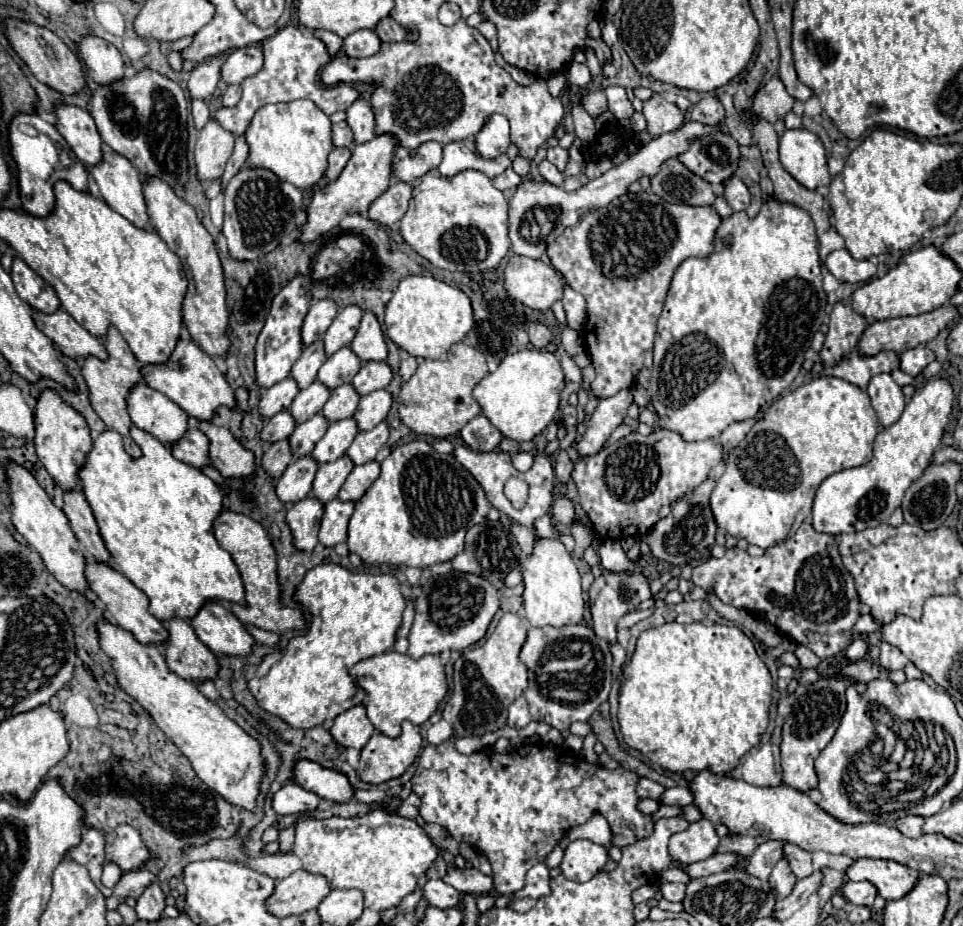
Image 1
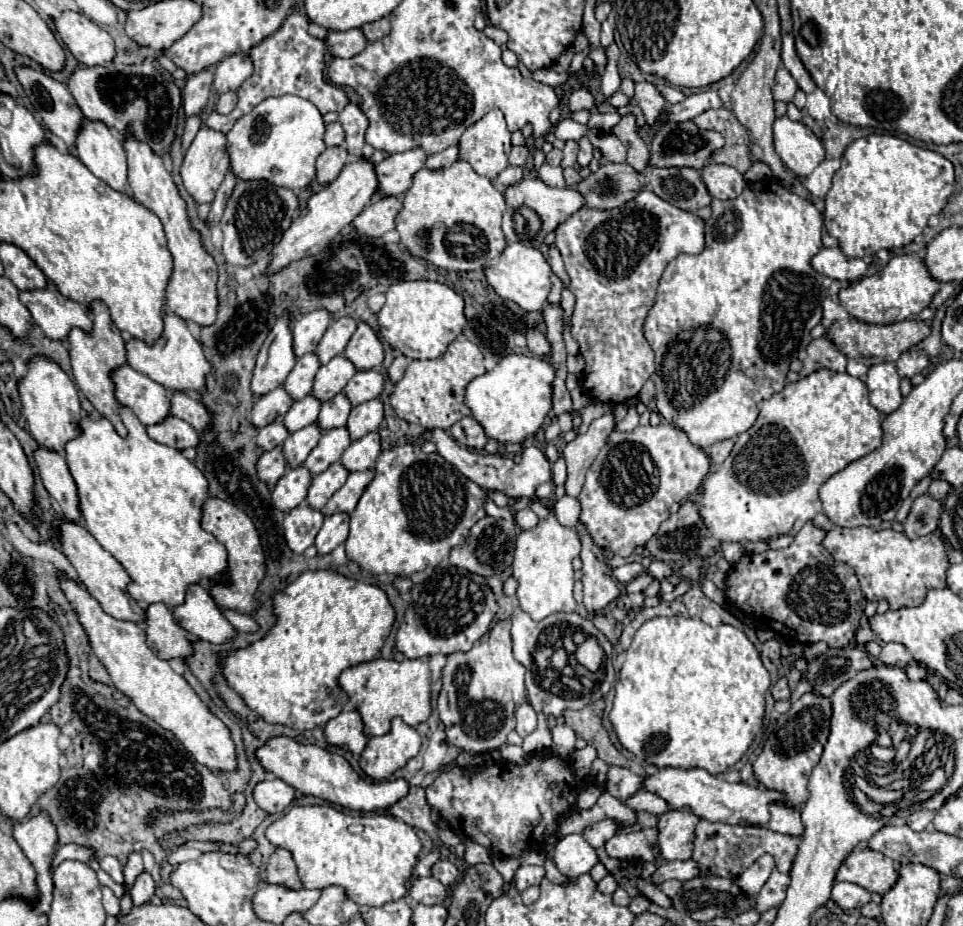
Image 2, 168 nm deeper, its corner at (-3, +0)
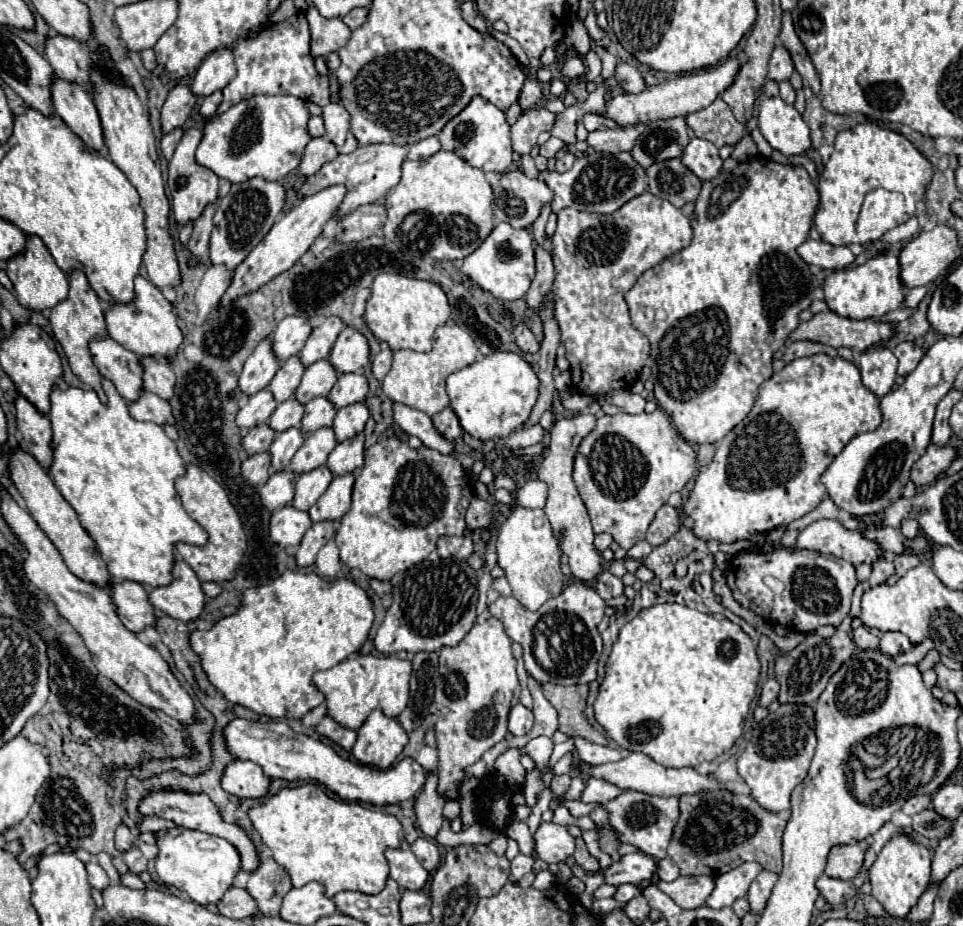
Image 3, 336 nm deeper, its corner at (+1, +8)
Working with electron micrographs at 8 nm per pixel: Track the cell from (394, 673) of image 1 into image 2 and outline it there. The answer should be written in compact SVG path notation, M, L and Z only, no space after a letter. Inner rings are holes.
M376 658L370 662L362 662L358 666L346 668L340 676L338 676L338 686L348 694L350 702L356 704L356 710L362 716L364 722L364 734L366 736L382 736L390 730L390 718L400 716L408 726L416 726L420 722L426 722L430 716L430 668L428 662L424 658L418 660L384 660L384 658Z

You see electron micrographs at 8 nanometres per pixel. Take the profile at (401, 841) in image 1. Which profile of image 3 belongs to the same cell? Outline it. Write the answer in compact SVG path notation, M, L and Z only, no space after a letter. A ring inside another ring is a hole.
M314 782L280 790L268 802L254 806L250 810L250 820L262 836L264 846L272 852L274 860L286 868L294 886L302 886L316 880L326 886L326 896L330 898L344 890L380 894L382 886L386 886L386 878L390 878L390 866L386 862L384 852L386 848L400 848L404 842L404 828L398 818L364 808L358 802L334 800Z

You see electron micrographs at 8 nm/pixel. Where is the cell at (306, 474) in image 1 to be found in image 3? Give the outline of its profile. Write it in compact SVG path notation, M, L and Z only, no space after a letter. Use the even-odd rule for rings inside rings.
M292 470L274 472L270 476L270 480L260 488L262 504L268 510L276 510L276 508L288 506L292 502L292 498L294 498L296 480L298 480L298 474L294 474Z

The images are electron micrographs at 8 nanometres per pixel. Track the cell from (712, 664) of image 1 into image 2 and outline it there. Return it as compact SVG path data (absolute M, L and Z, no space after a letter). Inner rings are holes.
M658 616L644 622L632 638L628 658L618 674L614 706L608 718L620 744L644 762L658 768L704 768L710 774L720 774L744 756L760 732L768 686L768 670L742 630L728 624L712 628L700 618Z

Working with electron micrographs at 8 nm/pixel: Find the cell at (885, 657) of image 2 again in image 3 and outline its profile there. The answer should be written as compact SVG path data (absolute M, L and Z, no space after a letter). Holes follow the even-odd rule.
M886 632L880 640L880 652L886 656L892 656L892 658L898 656L900 652L910 650L910 648L912 648L912 644L902 632Z

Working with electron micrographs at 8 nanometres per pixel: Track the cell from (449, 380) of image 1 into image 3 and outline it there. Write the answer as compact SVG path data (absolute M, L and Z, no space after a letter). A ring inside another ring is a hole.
M456 324L440 326L434 334L434 342L436 342L436 348L432 348L426 354L414 352L414 350L394 352L392 370L382 380L384 394L390 400L394 400L398 404L406 404L406 406L416 408L416 410L422 410L428 416L434 416L434 414L438 414L438 410L448 408L450 398L446 394L446 378L450 374L470 366L476 360L476 354L478 354L478 348L476 348L474 340L470 338L470 334L466 334Z

